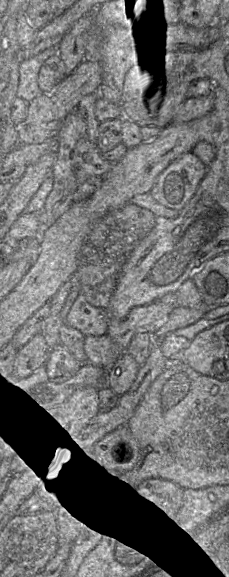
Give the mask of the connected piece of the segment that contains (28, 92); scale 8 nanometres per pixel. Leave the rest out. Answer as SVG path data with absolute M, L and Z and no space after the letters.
M52 47L20 63L17 97L30 103L42 94L38 85L40 69L50 57L56 54L58 54L58 47Z

